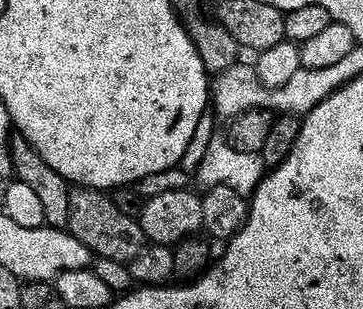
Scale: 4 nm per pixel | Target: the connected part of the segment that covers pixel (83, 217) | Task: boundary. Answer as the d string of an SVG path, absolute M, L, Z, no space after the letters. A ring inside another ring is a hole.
M77 187L70 198L70 222L67 231L82 241L99 259L131 264L146 247L139 219L122 214L107 191Z

